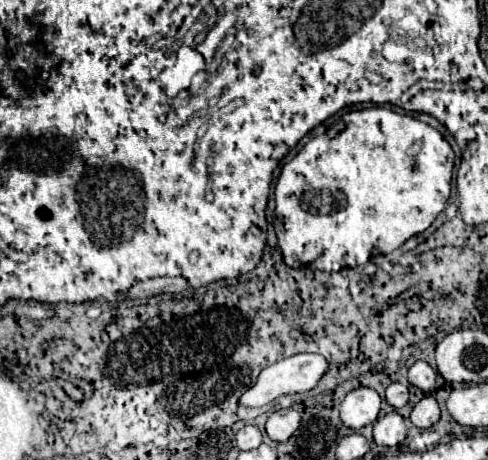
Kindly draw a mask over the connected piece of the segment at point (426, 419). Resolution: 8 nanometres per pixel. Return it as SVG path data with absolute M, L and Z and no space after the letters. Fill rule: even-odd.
M432 395L420 399L410 413L410 421L418 429L430 429L434 423L438 423L438 419L440 419L440 409Z

